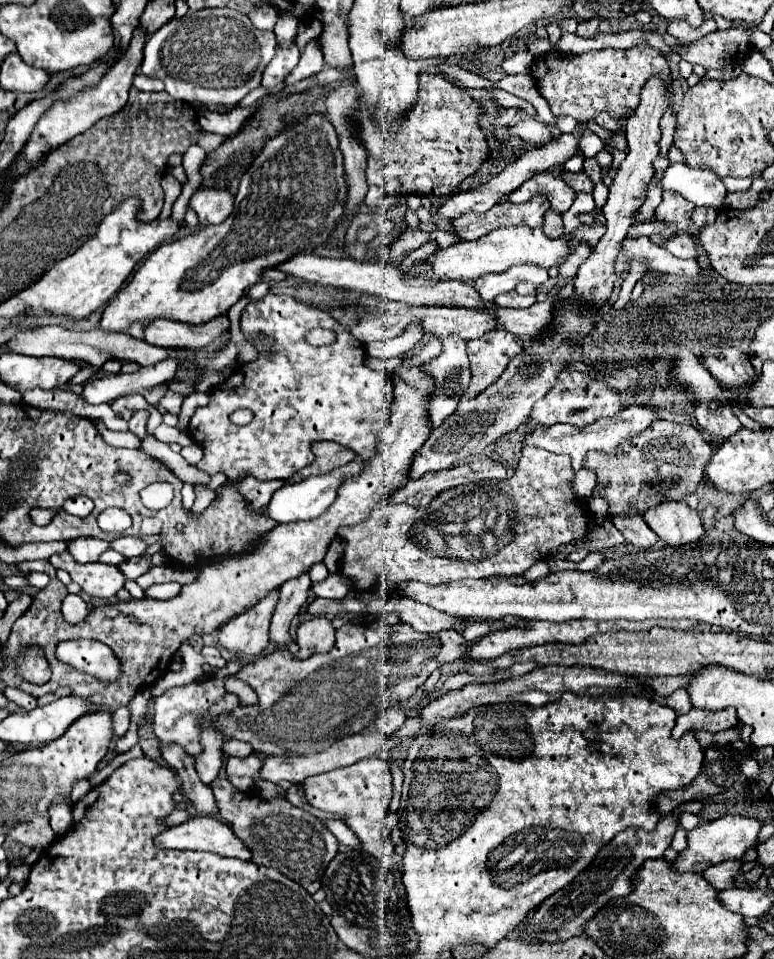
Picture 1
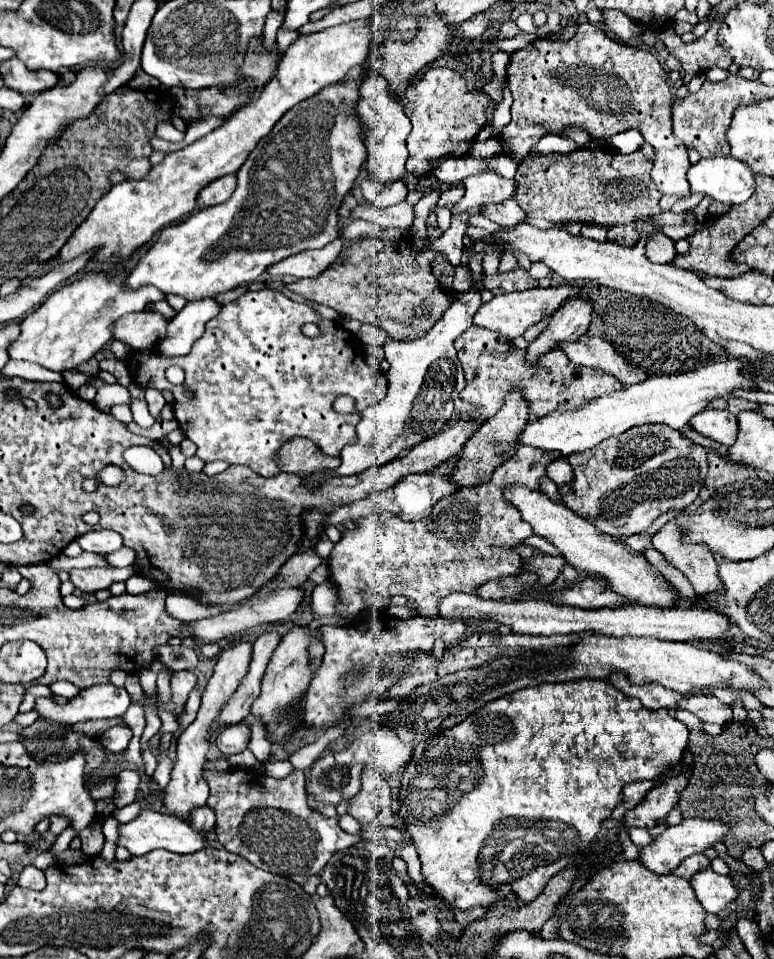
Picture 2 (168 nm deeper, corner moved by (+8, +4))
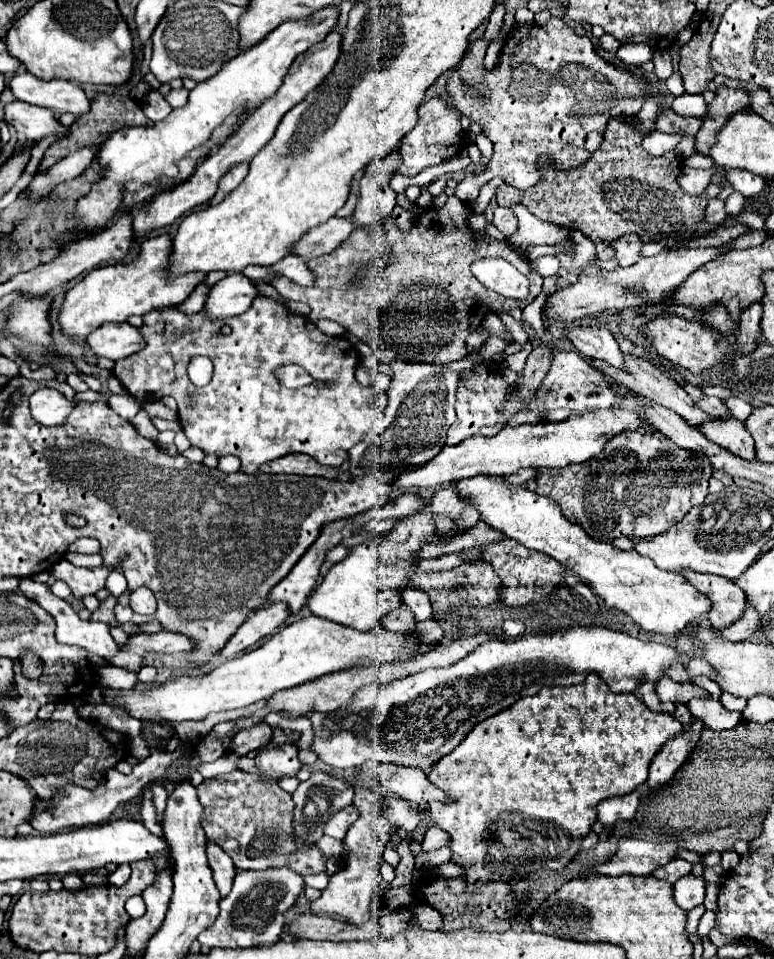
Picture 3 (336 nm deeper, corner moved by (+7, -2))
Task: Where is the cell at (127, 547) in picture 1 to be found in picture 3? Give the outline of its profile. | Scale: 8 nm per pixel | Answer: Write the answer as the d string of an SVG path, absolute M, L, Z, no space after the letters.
M86 537L76 539L76 541L68 547L68 553L98 553L98 551L100 551L98 541L86 539Z

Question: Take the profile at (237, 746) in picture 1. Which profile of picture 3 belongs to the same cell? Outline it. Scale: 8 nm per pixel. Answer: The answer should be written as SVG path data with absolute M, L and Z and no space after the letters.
M258 723L258 725L254 725L254 727L250 727L250 729L238 731L238 733L234 735L228 751L234 753L234 755L238 755L238 757L242 757L242 755L246 755L246 753L250 753L250 751L260 749L260 747L266 745L270 739L272 739L272 727L266 725L266 723Z

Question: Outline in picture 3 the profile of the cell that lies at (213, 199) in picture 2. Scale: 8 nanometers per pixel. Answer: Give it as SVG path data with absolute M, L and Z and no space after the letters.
M248 161L234 165L234 167L218 181L218 191L216 191L216 195L214 195L214 199L212 199L210 203L212 203L212 205L220 203L230 191L234 191L234 189L242 183L242 179L244 179L246 175L248 175Z

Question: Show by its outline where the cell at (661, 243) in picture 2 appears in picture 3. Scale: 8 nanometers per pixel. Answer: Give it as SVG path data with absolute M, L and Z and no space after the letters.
M622 235L618 239L614 239L610 243L612 251L614 251L614 257L618 259L618 265L620 267L630 267L634 265L638 259L640 259L640 249L642 249L642 241L638 239L638 235Z

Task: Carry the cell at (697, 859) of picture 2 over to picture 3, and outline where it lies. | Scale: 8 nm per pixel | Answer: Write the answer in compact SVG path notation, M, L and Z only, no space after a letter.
M672 859L668 861L664 867L658 867L652 871L654 877L662 879L662 881L668 881L668 883L674 883L678 881L678 877L684 877L686 873L692 871L692 863L684 861L684 859Z

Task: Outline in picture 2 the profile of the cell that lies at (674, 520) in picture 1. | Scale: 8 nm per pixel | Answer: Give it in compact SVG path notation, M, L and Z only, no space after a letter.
M669 521L651 537L651 545L689 579L699 595L719 591L721 581L717 579L713 553L701 543L683 543L681 533L683 527L677 521Z

